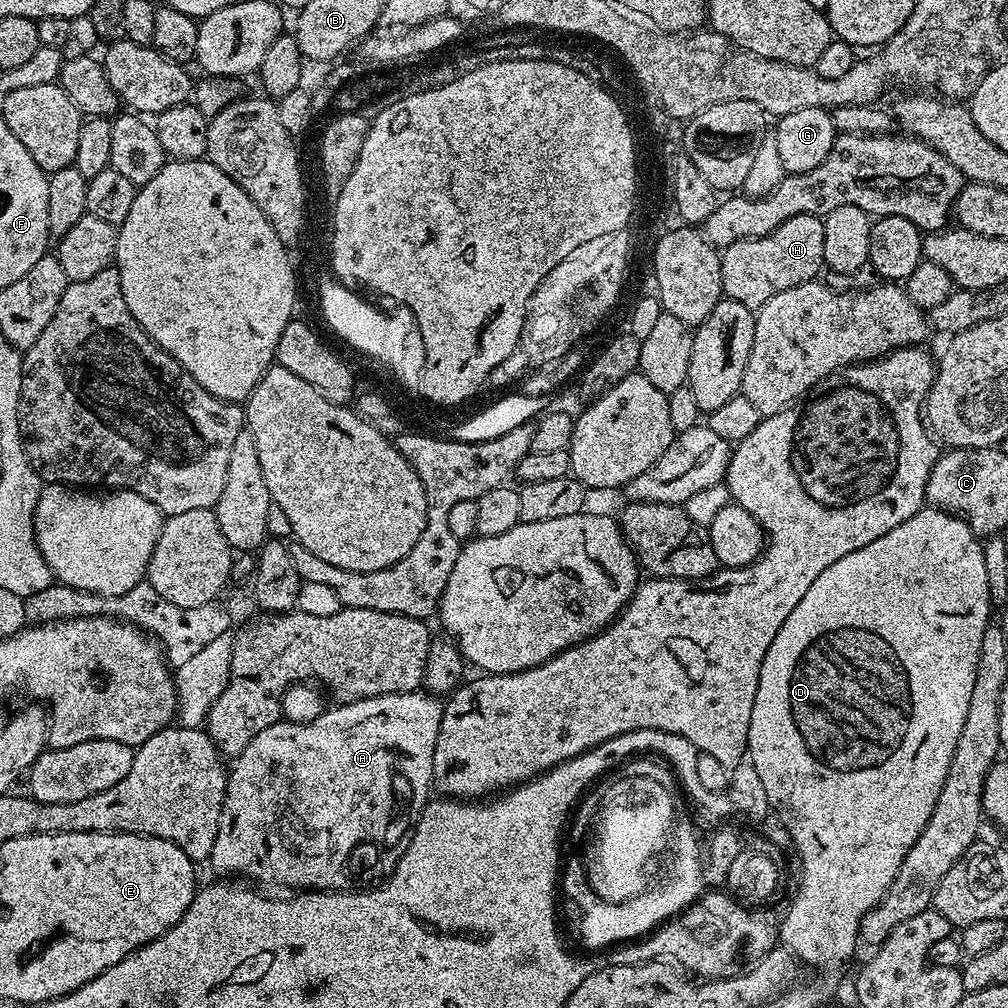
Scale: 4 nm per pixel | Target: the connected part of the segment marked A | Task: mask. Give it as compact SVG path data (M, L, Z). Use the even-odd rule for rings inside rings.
M417 690L415 692L395 692L394 694L382 694L374 698L366 698L365 700L355 700L353 704L337 703L336 708L329 707L321 716L314 718L305 724L298 722L290 722L289 720L280 719L274 726L266 726L266 730L262 730L262 734L258 734L258 738L254 738L254 742L250 742L250 746L246 746L246 750L242 750L242 754L235 757L231 761L230 771L228 772L228 785L224 791L224 801L222 802L222 814L218 822L218 838L214 838L214 850L210 857L210 865L217 872L220 878L243 878L245 881L257 880L260 884L273 884L276 888L292 888L288 890L311 890L313 892L350 892L353 890L363 890L371 888L385 880L395 872L400 859L404 857L404 852L408 848L408 844L412 841L412 829L416 827L416 822L420 815L424 812L424 806L430 799L430 789L432 783L432 759L434 758L434 746L438 742L438 734L440 733L440 723L444 717L445 701L439 696L432 695L431 692Z

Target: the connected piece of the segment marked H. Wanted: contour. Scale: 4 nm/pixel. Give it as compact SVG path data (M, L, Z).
M810 214L786 218L778 230L762 238L746 238L734 242L720 252L723 295L734 302L742 302L742 306L758 310L766 306L774 294L782 294L782 290L794 290L794 286L813 283L826 268L825 246L823 219Z

